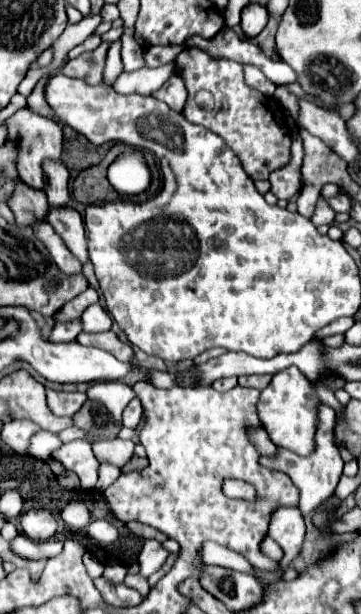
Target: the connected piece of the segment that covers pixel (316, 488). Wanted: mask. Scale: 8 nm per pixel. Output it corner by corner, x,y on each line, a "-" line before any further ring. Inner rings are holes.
320,405
318,407
318,419
320,419
320,423
318,423
318,431
316,431
316,449
312,455
298,457
292,451
278,449
278,455
274,459
268,459
268,457
260,457
259,459
260,465
268,467
268,469
284,471
292,479
292,483
300,489
298,507
300,507
303,516
306,513
316,511
334,493
334,489
340,481
340,475
342,475
342,467
344,467
340,451
334,445
334,421
336,421
334,409
328,405

